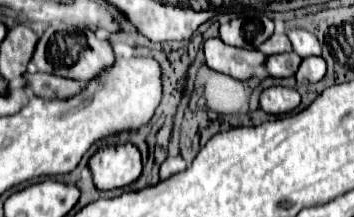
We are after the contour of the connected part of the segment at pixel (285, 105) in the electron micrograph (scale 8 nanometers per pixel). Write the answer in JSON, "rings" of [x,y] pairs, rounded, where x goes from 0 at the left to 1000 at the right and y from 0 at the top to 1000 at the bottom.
{"rings":[[[771,396],[754,406],[737,433],[737,498],[754,525],[788,535],[788,525],[811,525],[822,507],[833,507],[850,470],[850,442],[839,415],[828,406],[805,406],[805,396]]]}

